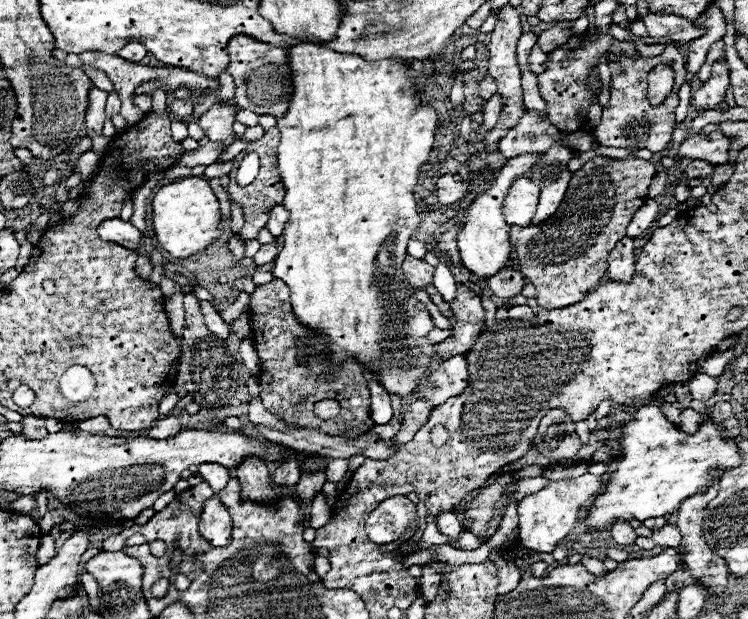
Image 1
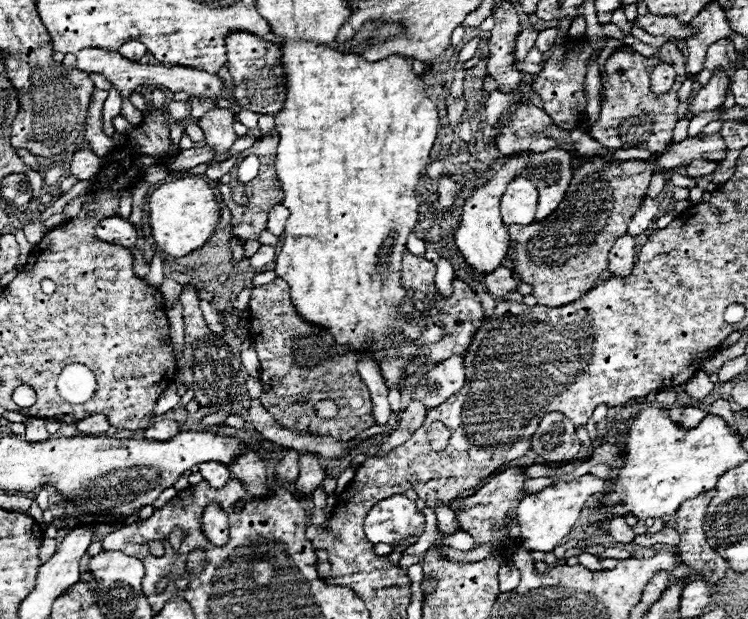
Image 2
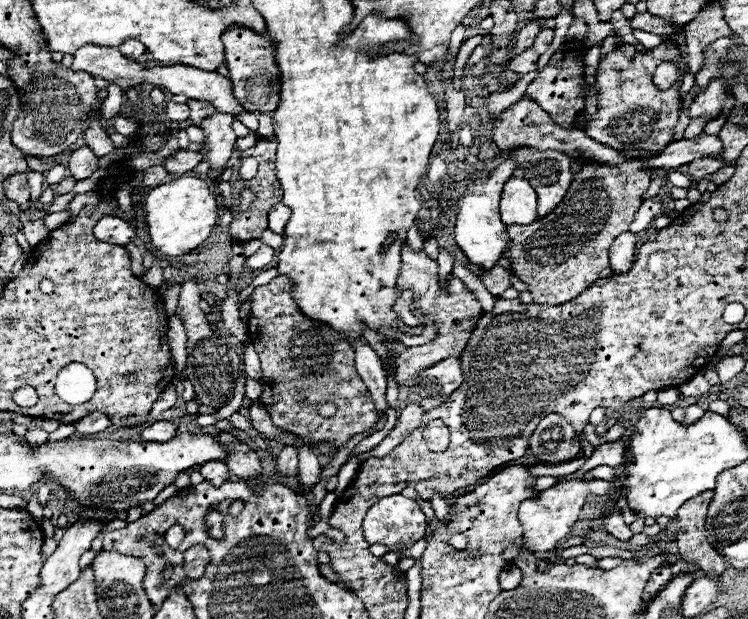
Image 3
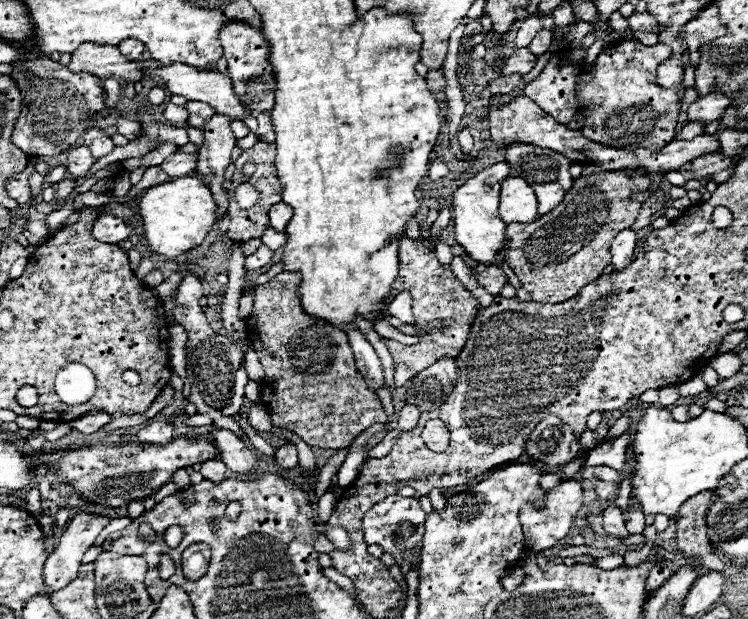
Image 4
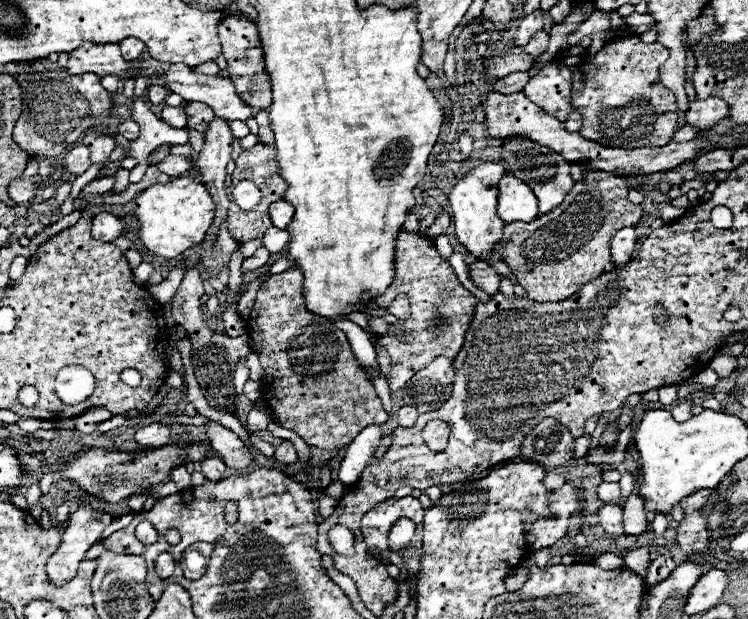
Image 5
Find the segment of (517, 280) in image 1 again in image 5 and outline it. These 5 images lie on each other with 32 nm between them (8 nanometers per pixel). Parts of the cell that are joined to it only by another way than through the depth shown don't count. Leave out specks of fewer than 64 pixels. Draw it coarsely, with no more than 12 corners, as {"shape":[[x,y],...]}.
{"shape":[[488,262],[470,264],[470,278],[484,292],[500,292],[504,276]]}

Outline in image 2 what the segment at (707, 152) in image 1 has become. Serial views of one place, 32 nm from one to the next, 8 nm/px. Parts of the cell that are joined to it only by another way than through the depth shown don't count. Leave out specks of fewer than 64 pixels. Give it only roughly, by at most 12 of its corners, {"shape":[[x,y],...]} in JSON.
{"shape":[[698,134],[672,144],[654,164],[664,170],[694,158],[722,162],[720,134]]}

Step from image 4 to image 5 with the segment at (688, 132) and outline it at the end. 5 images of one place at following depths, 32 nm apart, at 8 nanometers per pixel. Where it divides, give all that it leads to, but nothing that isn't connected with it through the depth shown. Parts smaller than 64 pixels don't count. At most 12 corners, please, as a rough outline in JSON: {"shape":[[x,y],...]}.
{"shape":[[689,125],[673,136],[675,142],[693,140],[699,130]]}

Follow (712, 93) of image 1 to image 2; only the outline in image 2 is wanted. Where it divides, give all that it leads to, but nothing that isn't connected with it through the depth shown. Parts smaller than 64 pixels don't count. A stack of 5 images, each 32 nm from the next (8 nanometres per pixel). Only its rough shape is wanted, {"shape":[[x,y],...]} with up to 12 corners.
{"shape":[[722,66],[690,100],[692,114],[718,110],[730,80]]}

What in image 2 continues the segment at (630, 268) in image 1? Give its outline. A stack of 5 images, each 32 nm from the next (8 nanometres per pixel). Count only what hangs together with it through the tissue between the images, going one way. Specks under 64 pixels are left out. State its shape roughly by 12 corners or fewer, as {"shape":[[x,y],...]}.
{"shape":[[626,234],[610,250],[614,278],[634,268],[634,236]]}

